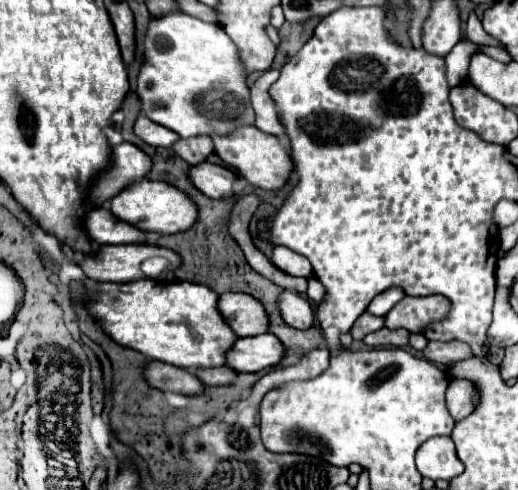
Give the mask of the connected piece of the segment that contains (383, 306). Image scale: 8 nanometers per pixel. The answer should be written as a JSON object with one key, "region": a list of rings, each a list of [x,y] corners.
{"region":[[[392,286],[392,290],[384,290],[384,294],[378,294],[378,296],[370,302],[368,310],[382,316],[382,314],[390,312],[390,308],[392,308],[394,304],[398,304],[404,296],[406,296],[406,294],[404,294],[404,290],[400,290],[400,286],[398,286],[398,288]]]}

